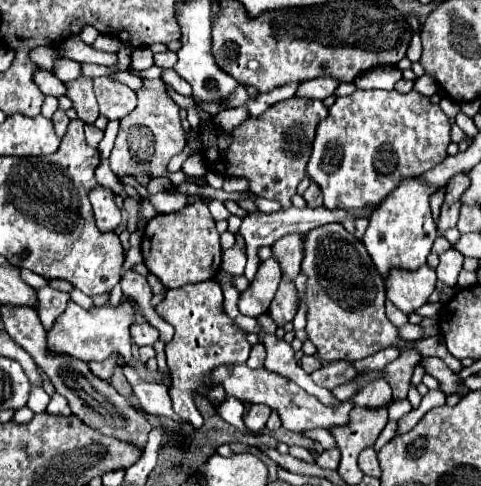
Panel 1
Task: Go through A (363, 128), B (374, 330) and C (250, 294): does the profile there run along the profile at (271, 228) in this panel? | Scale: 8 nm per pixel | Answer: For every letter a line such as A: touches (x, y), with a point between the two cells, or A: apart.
A: touches (341, 208)
B: touches (321, 225)
C: touches (256, 271)

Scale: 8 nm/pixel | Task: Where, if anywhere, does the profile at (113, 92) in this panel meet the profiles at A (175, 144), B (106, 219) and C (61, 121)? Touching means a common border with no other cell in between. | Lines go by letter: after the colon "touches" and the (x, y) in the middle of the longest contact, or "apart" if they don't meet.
A: touches (133, 108)
B: apart
C: apart

